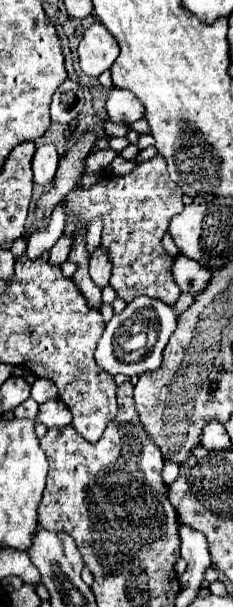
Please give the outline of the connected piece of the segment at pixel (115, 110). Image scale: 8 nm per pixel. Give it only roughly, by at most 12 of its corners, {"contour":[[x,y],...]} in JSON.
{"contour":[[113,86],[107,114],[115,124],[143,118],[143,106],[131,90]]}

